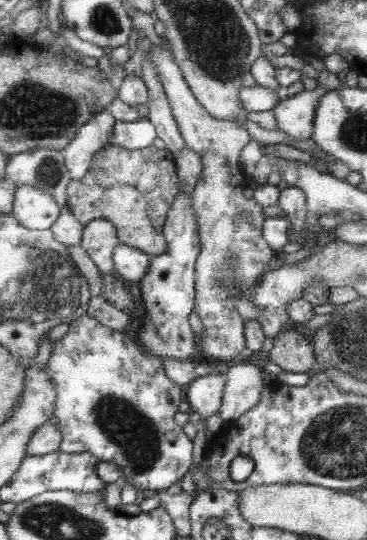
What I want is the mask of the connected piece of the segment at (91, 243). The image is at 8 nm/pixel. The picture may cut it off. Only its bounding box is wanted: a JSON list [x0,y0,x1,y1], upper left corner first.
[81,218,120,274]

